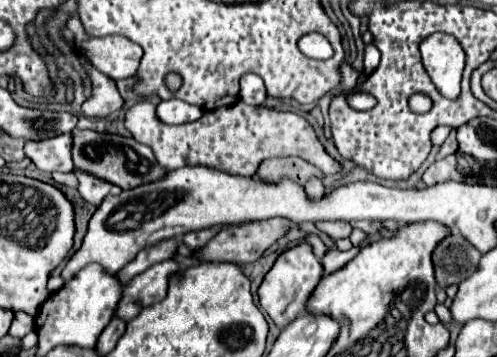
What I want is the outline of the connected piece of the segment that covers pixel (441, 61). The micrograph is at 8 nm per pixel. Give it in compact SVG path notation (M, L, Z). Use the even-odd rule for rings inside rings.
M434 33L420 43L422 63L436 89L456 99L460 95L460 79L464 69L464 51L460 43L446 33Z

